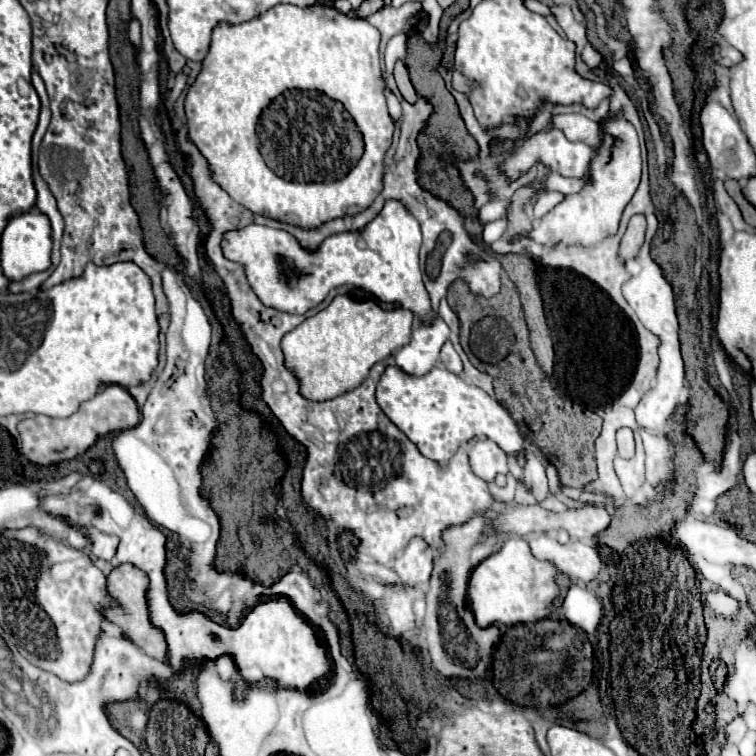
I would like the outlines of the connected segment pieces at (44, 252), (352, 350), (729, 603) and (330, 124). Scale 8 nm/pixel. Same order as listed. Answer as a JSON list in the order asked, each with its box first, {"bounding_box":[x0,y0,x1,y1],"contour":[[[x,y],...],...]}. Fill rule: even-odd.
[{"bounding_box":[1,211,51,281],"contour":[[[27,211],[13,217],[1,239],[1,271],[9,281],[21,281],[31,273],[41,273],[51,267],[51,227],[49,219],[39,211]]]},{"bounding_box":[281,295,411,403],"contour":[[[337,295],[323,311],[289,331],[281,339],[283,363],[299,381],[301,395],[321,403],[359,387],[375,363],[409,341],[411,313],[402,310],[383,311],[375,301],[353,301],[347,295]]]},{"bounding_box":[707,591,739,619],"contour":[[[711,591],[711,593],[707,593],[707,603],[709,603],[709,607],[711,607],[717,615],[723,615],[723,617],[729,617],[729,619],[735,619],[735,617],[737,617],[739,603],[737,603],[733,597],[729,597],[729,595],[721,593],[721,591]]]},{"bounding_box":[185,5,395,227],"contour":[[[277,5],[277,7],[271,7],[269,11],[265,11],[263,15],[259,15],[257,19],[251,19],[245,23],[237,23],[237,25],[235,23],[219,23],[213,29],[211,49],[201,65],[203,67],[201,67],[199,75],[197,75],[195,83],[189,87],[187,97],[185,97],[187,137],[201,151],[201,155],[207,159],[211,179],[219,187],[223,187],[231,195],[231,199],[235,199],[237,203],[241,203],[243,207],[247,207],[253,213],[261,213],[271,219],[279,219],[279,221],[299,225],[299,227],[317,227],[329,219],[343,217],[345,213],[349,213],[349,215],[357,213],[359,209],[365,209],[373,203],[373,199],[381,191],[383,155],[389,149],[393,131],[395,131],[395,125],[387,113],[387,101],[385,101],[385,93],[383,93],[385,79],[383,79],[381,65],[379,65],[379,31],[373,25],[369,25],[365,19],[353,19],[349,15],[343,15],[335,7],[329,7],[329,5],[311,5],[311,7]],[[349,119],[355,119],[357,127],[363,133],[363,139],[365,139],[365,153],[361,153],[363,157],[353,153],[353,145],[349,141]]]}]

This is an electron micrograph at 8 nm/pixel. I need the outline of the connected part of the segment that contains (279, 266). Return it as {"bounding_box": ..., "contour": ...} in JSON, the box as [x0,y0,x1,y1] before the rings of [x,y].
{"bounding_box":[221,199,435,319],"contour":[[[395,199],[385,201],[381,213],[377,213],[377,217],[363,229],[329,235],[315,251],[301,247],[301,243],[287,231],[257,223],[227,231],[221,239],[225,259],[243,267],[247,283],[257,299],[261,299],[265,307],[291,315],[303,315],[317,307],[339,283],[365,289],[380,302],[396,304],[407,301],[405,309],[423,319],[433,317],[435,313],[431,311],[429,295],[421,281],[419,249],[421,227],[405,205]]]}

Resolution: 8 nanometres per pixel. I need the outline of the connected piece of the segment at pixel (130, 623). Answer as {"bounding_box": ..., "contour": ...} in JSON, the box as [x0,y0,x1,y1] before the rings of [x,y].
{"bounding_box":[103,563,165,661],"contour":[[[123,563],[115,569],[111,569],[111,573],[107,575],[107,591],[111,595],[111,599],[115,601],[113,607],[107,607],[103,611],[103,617],[117,625],[125,637],[129,637],[141,651],[145,651],[149,657],[155,657],[159,661],[165,661],[165,637],[163,633],[153,627],[149,623],[149,609],[147,609],[147,601],[145,601],[145,591],[147,591],[149,579],[143,571],[139,571],[137,567],[133,567],[131,563]]]}

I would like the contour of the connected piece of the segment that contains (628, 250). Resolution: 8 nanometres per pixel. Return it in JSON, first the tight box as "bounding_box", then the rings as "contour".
{"bounding_box":[619,215,645,259],"contour":[[[635,215],[631,217],[627,231],[621,239],[621,247],[619,247],[619,257],[623,259],[631,259],[637,255],[637,251],[641,249],[641,243],[645,239],[645,217],[643,215]]]}

